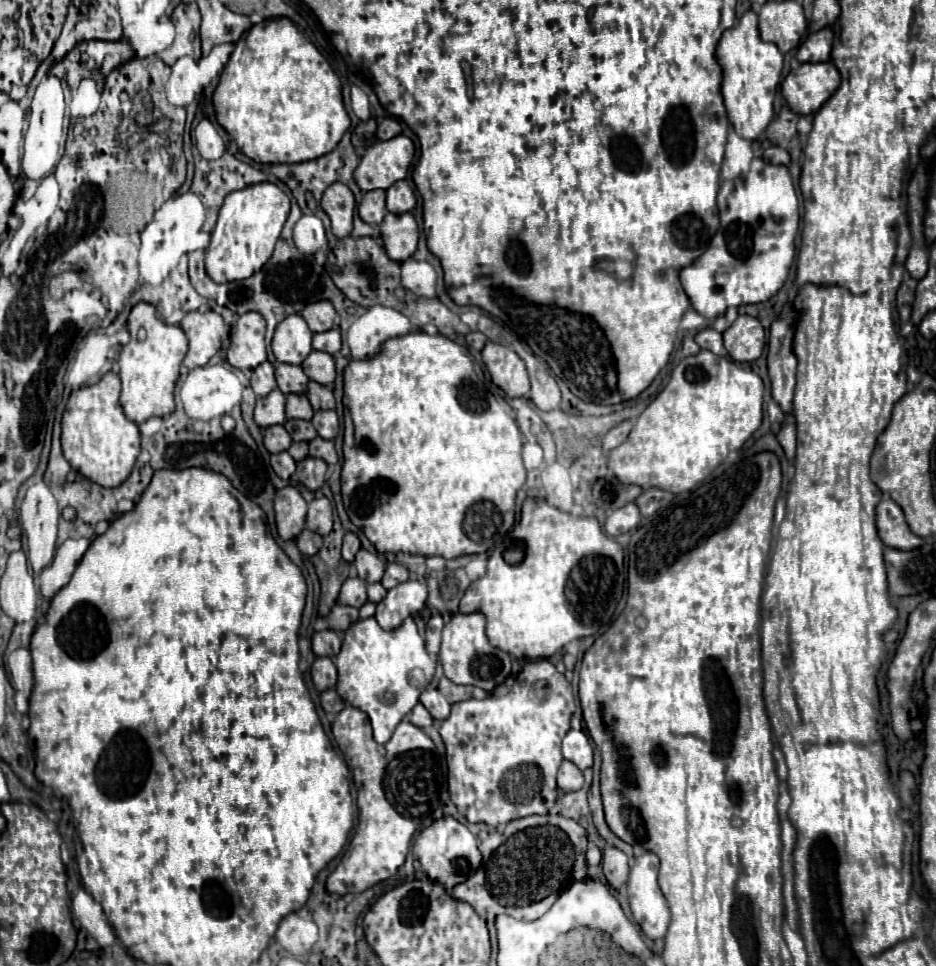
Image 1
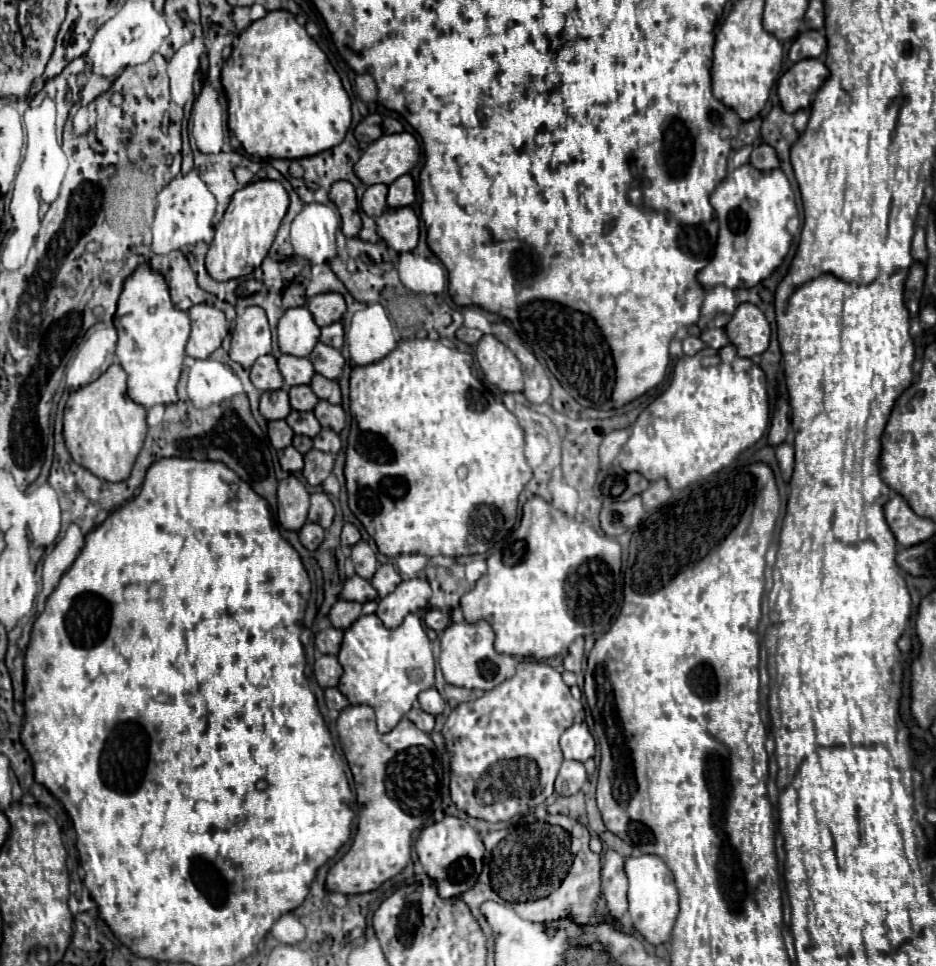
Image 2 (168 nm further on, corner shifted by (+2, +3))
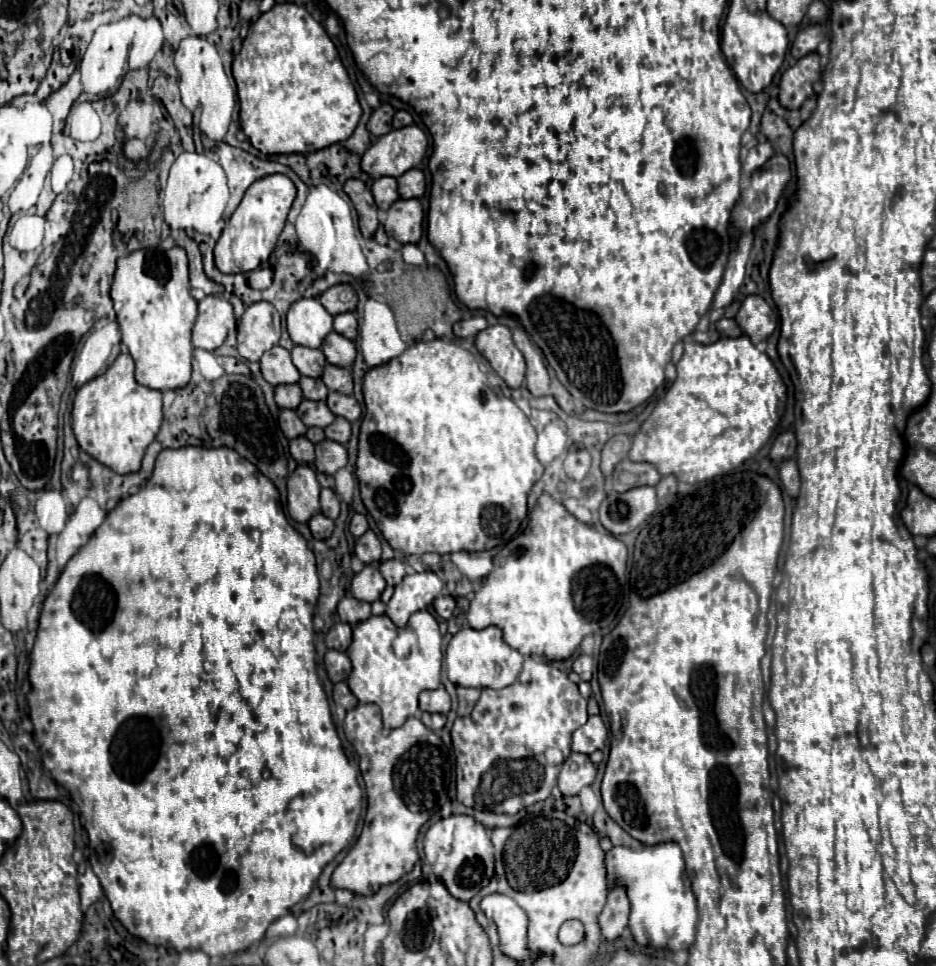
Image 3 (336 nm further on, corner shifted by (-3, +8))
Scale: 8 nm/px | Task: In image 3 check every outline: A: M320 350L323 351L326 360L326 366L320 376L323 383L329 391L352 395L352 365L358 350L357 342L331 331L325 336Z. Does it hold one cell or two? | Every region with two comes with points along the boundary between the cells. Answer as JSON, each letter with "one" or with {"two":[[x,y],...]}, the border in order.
{"A":{"two":[[326,363],[333,363],[340,367],[349,367],[351,369]]}}

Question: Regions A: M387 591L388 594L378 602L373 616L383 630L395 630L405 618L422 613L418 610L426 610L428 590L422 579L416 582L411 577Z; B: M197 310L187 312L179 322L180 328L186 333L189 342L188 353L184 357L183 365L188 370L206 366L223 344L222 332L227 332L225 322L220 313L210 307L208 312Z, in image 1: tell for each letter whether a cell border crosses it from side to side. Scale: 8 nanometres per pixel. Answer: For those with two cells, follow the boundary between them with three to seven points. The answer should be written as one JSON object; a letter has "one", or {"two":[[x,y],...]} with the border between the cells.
{"A":"one","B":"one"}

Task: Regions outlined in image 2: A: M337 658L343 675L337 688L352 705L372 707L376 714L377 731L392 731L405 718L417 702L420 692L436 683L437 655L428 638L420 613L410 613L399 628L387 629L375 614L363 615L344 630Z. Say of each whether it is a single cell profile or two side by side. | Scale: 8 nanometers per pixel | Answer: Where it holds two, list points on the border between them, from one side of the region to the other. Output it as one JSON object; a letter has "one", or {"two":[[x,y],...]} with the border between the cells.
{"A":"one"}

